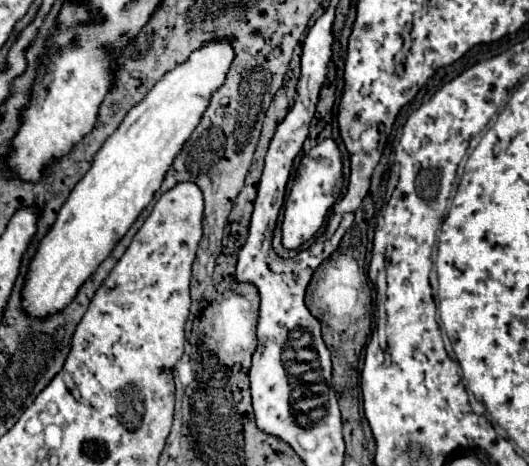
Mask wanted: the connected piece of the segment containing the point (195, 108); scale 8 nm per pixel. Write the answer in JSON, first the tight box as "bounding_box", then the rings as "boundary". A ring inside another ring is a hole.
{"bounding_box":[22,39,234,317],"boundary":[[[230,39],[204,41],[200,49],[192,51],[184,63],[168,71],[146,93],[146,97],[128,111],[116,133],[104,141],[90,171],[72,189],[56,223],[40,241],[36,257],[30,263],[22,291],[22,305],[30,317],[46,317],[48,313],[64,309],[76,295],[76,289],[80,289],[126,235],[160,189],[166,171],[192,135],[192,129],[200,123],[212,93],[226,81],[232,59],[234,47]]]}

